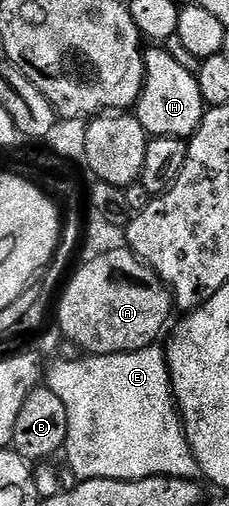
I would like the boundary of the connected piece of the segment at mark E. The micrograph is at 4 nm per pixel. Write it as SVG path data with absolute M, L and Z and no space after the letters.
M152 346L149 348L142 348L141 350L137 350L136 352L118 352L117 354L109 354L108 356L92 356L90 354L84 355L81 358L74 359L64 359L59 358L55 365L48 367L45 372L45 384L46 387L51 388L53 390L53 394L57 394L57 398L61 398L61 402L65 402L65 414L67 415L67 442L65 445L65 457L67 456L67 464L71 467L71 472L78 478L80 481L85 480L144 480L145 478L149 478L150 476L173 476L175 478L185 478L186 480L195 480L196 477L200 475L199 463L197 462L197 458L193 454L193 450L191 449L191 443L187 440L187 432L183 429L183 418L179 415L179 406L175 403L175 391L173 390L173 386L171 385L171 371L169 370L169 366L167 365L167 354L166 351L162 347Z

